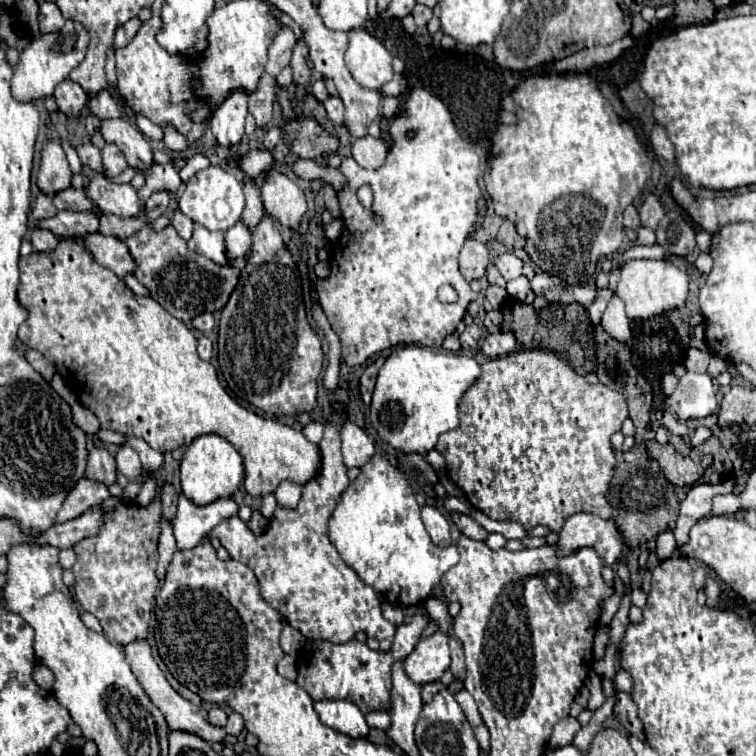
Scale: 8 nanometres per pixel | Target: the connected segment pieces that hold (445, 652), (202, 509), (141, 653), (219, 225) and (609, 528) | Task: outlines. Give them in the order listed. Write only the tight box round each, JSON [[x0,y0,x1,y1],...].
[[404,632,450,684],[172,496,238,550],[124,642,226,744],[180,166,244,232],[558,512,626,566]]

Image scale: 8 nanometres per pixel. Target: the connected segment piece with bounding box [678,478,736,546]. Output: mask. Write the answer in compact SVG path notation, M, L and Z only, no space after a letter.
M724 478L720 484L696 484L686 496L686 500L680 504L680 516L678 516L678 546L684 546L688 542L690 528L712 514L712 498L718 494L732 494L736 492L736 478Z

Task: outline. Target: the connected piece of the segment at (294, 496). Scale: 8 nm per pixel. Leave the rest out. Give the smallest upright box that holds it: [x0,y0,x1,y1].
[274,482,302,510]

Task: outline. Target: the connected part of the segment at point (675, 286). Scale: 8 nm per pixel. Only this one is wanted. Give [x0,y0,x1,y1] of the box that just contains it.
[616,260,688,318]

